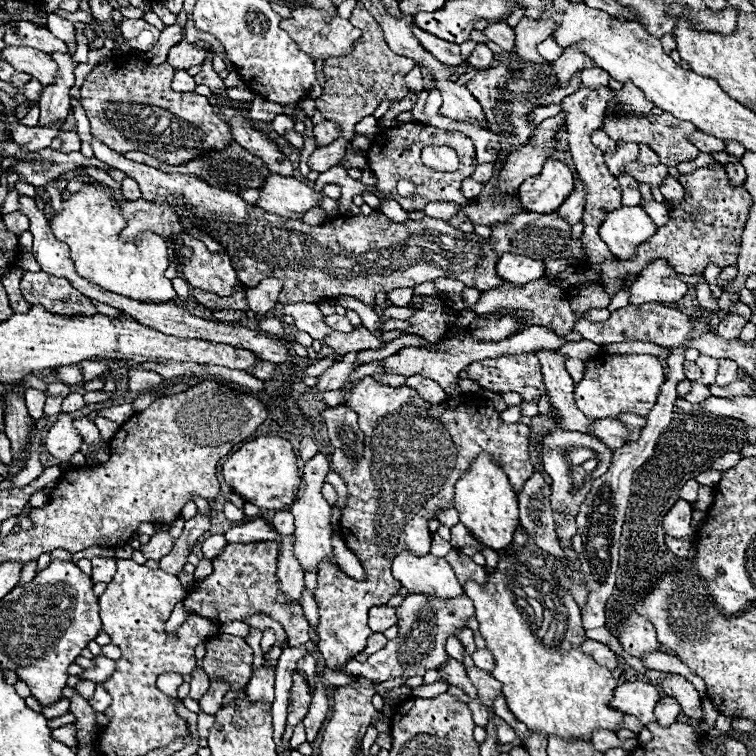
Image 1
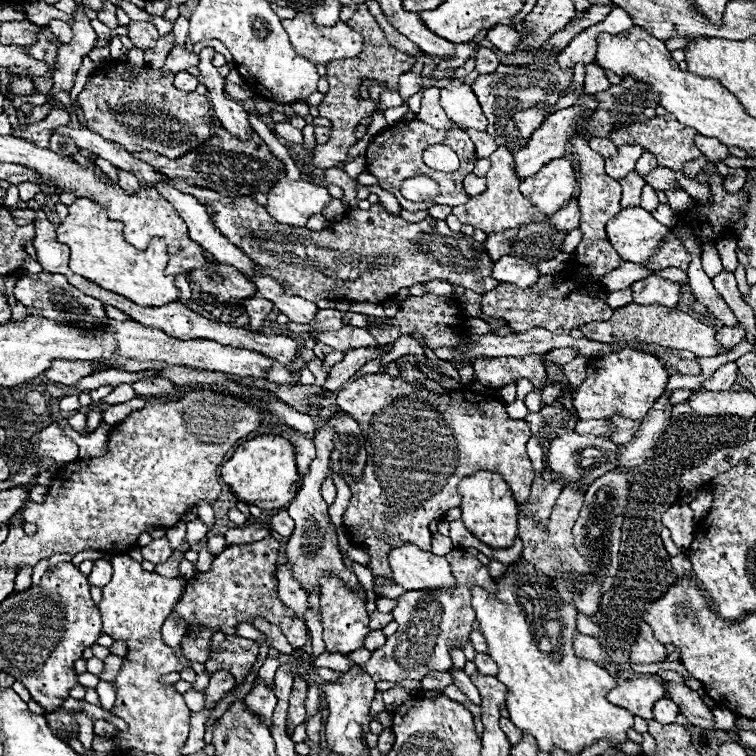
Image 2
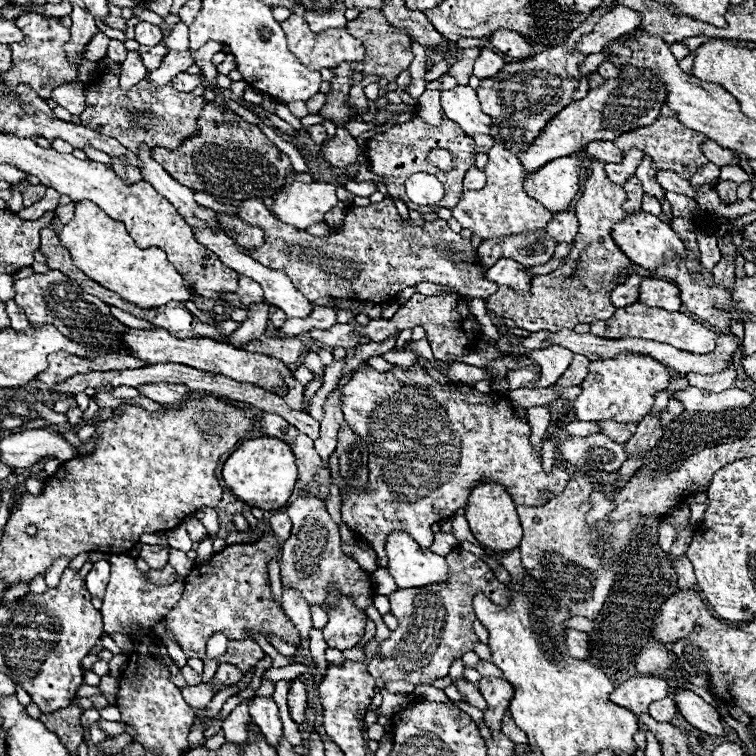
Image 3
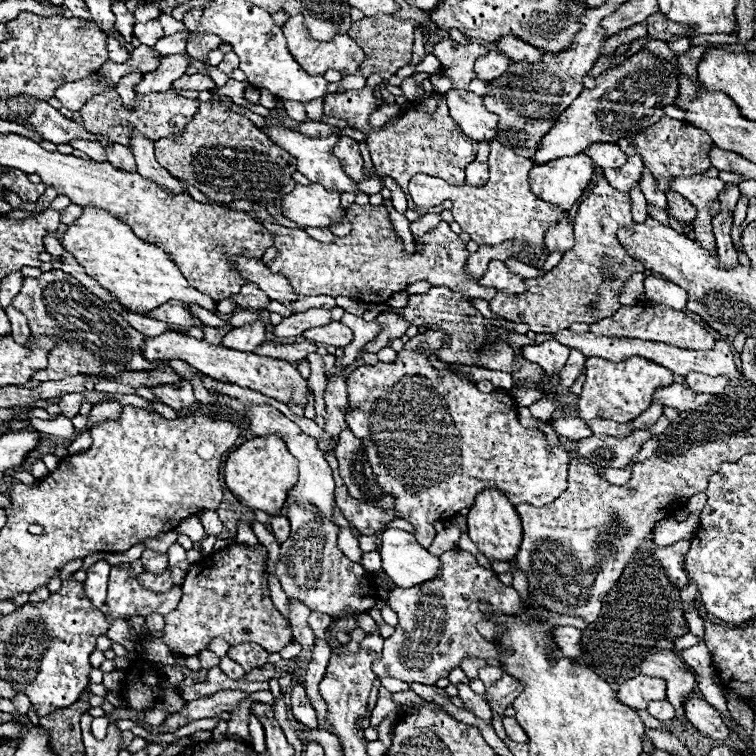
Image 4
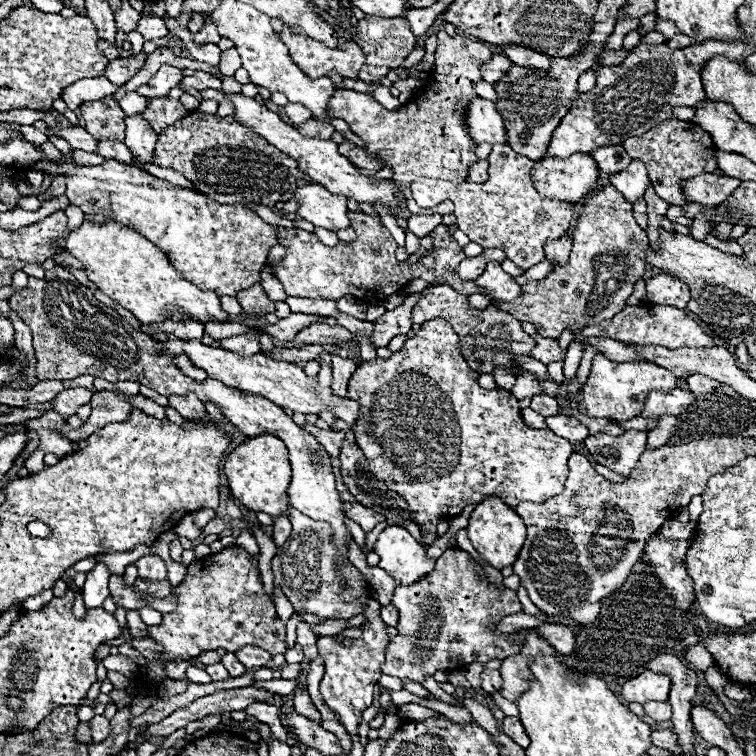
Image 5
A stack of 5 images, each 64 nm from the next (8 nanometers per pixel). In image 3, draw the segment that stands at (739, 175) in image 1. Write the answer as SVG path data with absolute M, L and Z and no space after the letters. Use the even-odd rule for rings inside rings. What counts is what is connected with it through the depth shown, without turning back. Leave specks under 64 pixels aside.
M720 182L718 186L716 186L716 192L718 192L718 196L722 196L722 200L726 200L726 202L736 202L736 190L738 190L738 184L736 182Z

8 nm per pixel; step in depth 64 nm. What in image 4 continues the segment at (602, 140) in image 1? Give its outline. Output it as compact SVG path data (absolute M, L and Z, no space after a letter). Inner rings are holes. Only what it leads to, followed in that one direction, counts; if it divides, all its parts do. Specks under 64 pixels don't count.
M590 144L584 154L600 168L620 168L626 164L626 154L616 144Z

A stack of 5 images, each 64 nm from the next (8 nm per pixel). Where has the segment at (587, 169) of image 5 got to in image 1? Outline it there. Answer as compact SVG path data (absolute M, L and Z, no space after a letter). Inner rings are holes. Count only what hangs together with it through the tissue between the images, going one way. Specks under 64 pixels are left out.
M546 160L538 176L530 176L520 184L518 196L528 212L550 214L560 208L562 200L572 192L572 188L574 176L568 166L560 160Z

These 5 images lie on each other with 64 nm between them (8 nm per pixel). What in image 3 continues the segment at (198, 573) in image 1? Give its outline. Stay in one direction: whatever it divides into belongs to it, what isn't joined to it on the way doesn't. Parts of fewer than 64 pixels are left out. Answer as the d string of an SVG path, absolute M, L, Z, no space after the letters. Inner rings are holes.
M210 536L199 543L197 549L197 558L195 560L198 566L206 565L214 554L213 550L213 538Z

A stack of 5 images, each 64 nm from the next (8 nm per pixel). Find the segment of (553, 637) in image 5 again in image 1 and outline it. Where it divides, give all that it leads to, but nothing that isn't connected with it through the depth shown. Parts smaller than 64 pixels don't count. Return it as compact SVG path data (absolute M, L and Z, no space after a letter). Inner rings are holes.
M586 640L586 642L582 644L582 650L584 650L586 654L594 656L594 660L596 660L598 664L602 664L602 666L606 666L606 668L610 668L610 670L614 670L614 668L618 666L616 654L614 654L608 646L604 646L604 644L596 642L596 640Z

